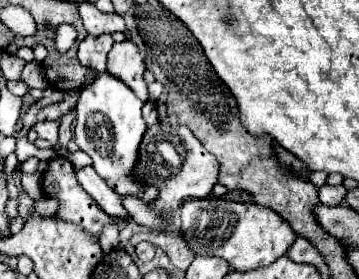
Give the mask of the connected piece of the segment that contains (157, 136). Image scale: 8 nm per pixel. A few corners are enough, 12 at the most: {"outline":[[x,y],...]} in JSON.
{"outline":[[153,124],[135,176],[159,188],[153,204],[125,196],[139,224],[207,198],[219,162],[187,126]]}

